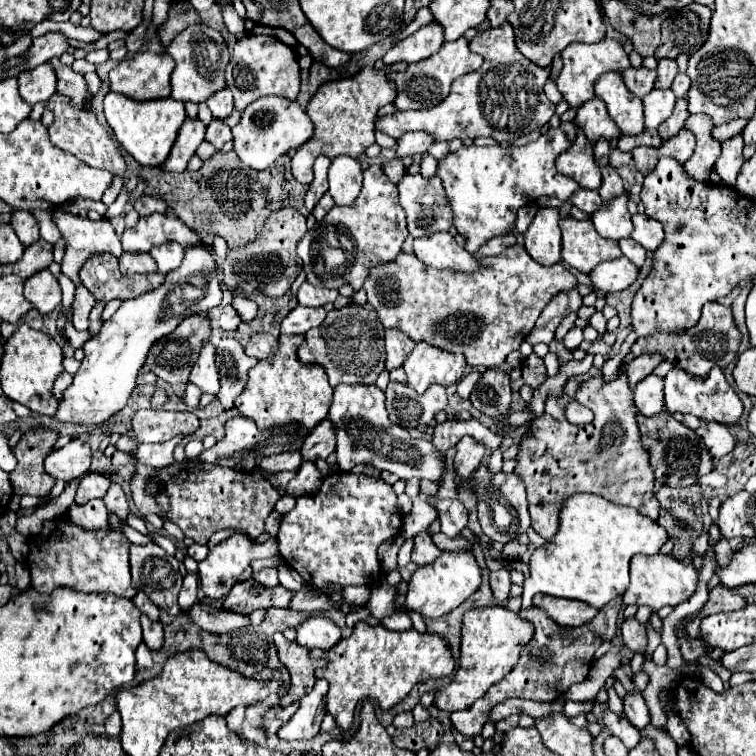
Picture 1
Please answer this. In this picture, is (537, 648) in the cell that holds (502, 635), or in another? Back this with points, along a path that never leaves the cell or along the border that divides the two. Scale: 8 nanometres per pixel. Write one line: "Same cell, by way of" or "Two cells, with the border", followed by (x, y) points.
Two cells, with the border (513, 669), (519, 661), (521, 648), (527, 645), (528, 641), (532, 640), (534, 634), (533, 625), (529, 621), (522, 619), (518, 613)

